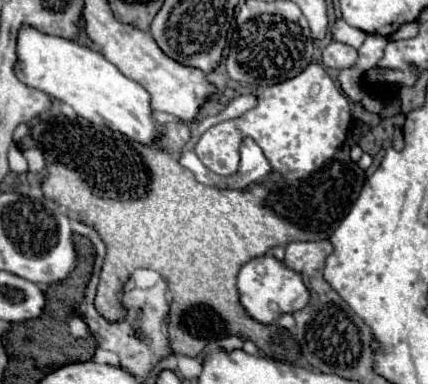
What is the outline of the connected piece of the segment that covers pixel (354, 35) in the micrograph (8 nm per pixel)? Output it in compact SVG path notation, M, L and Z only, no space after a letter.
M341 18L333 20L333 24L331 24L331 36L333 36L333 40L343 42L343 44L349 44L349 46L353 46L353 48L359 48L359 46L365 42L365 38L367 38L365 32L361 32L361 30L357 30L357 28L351 28L351 26L349 26L345 20L341 20Z

